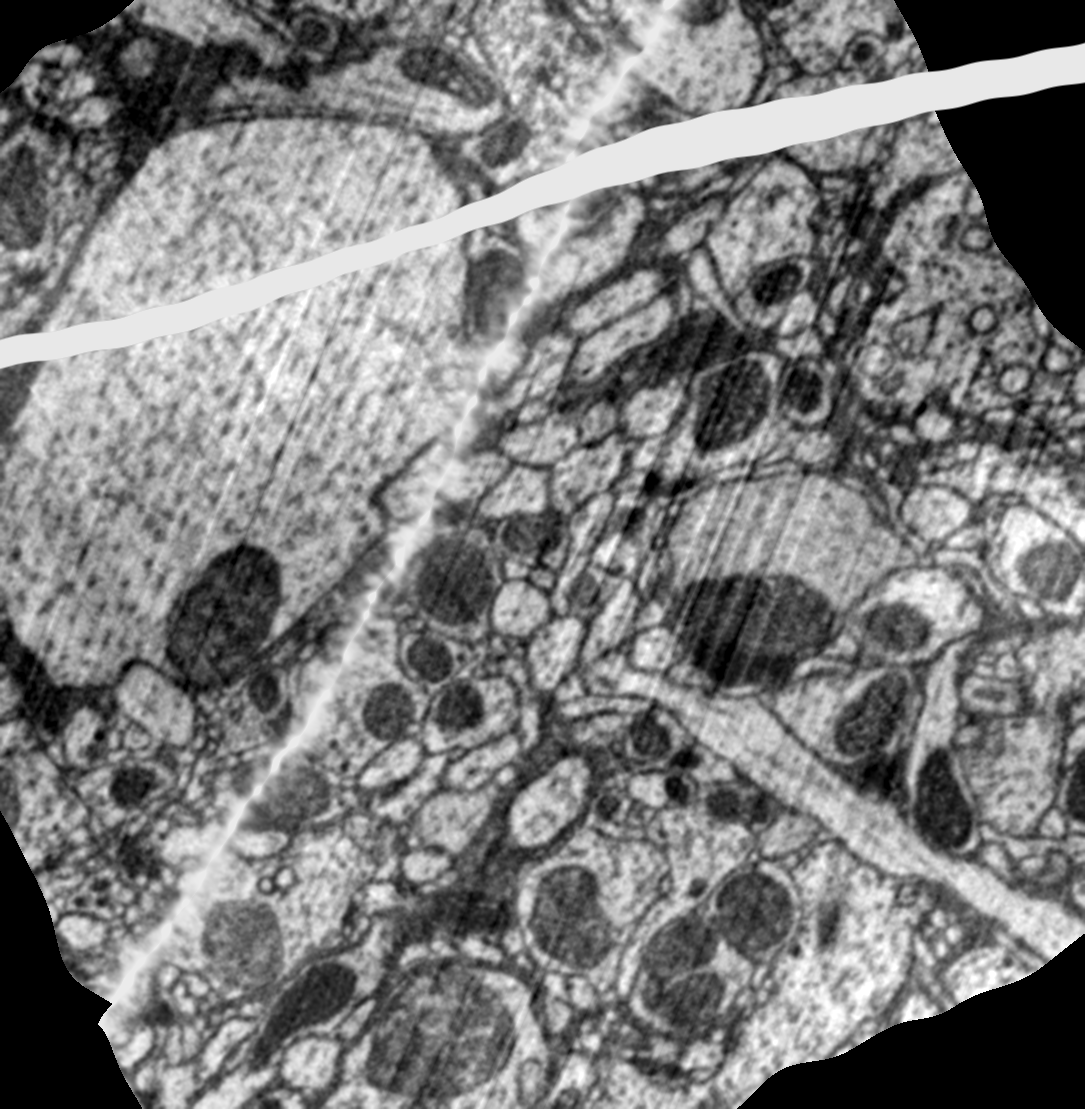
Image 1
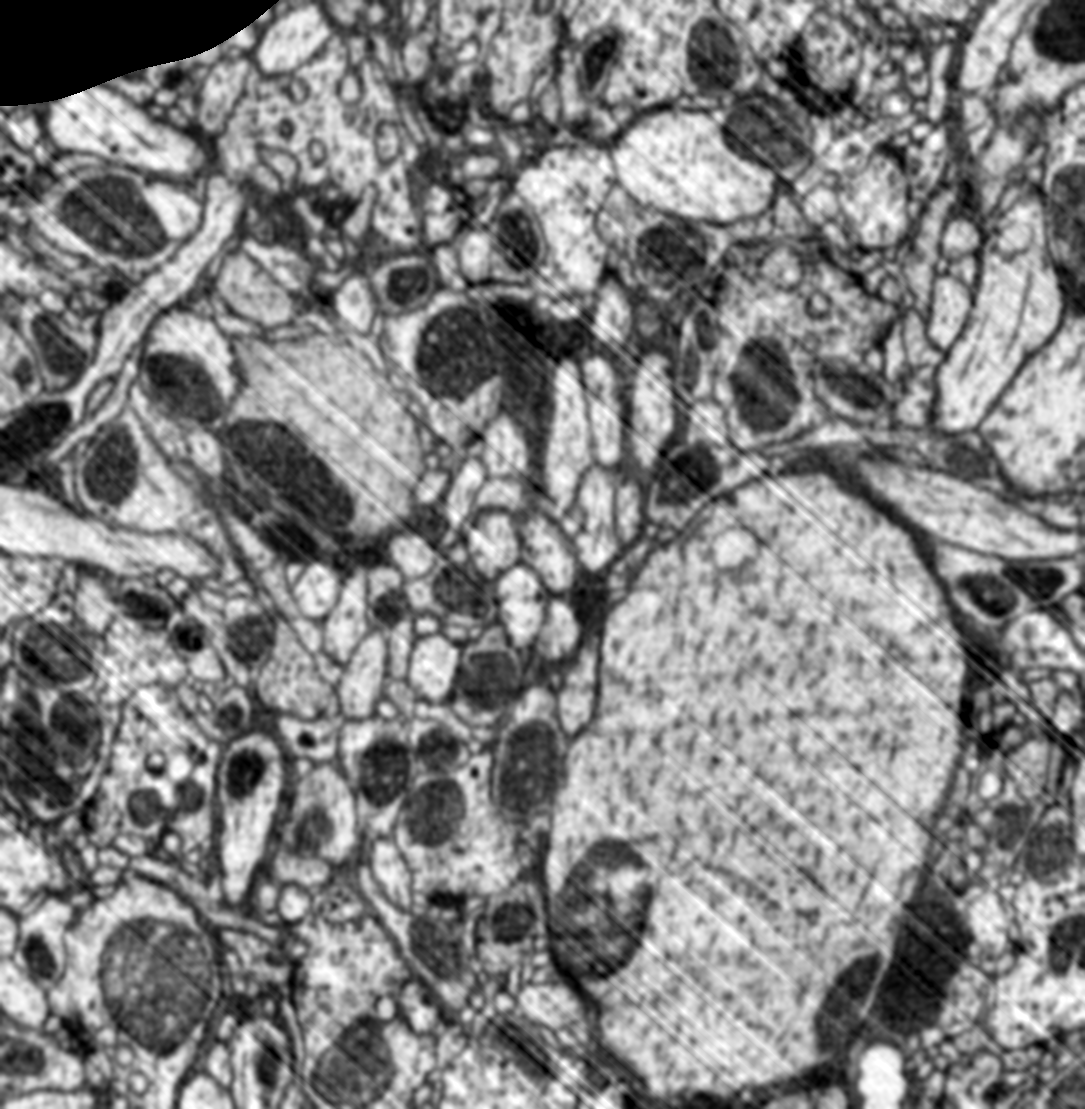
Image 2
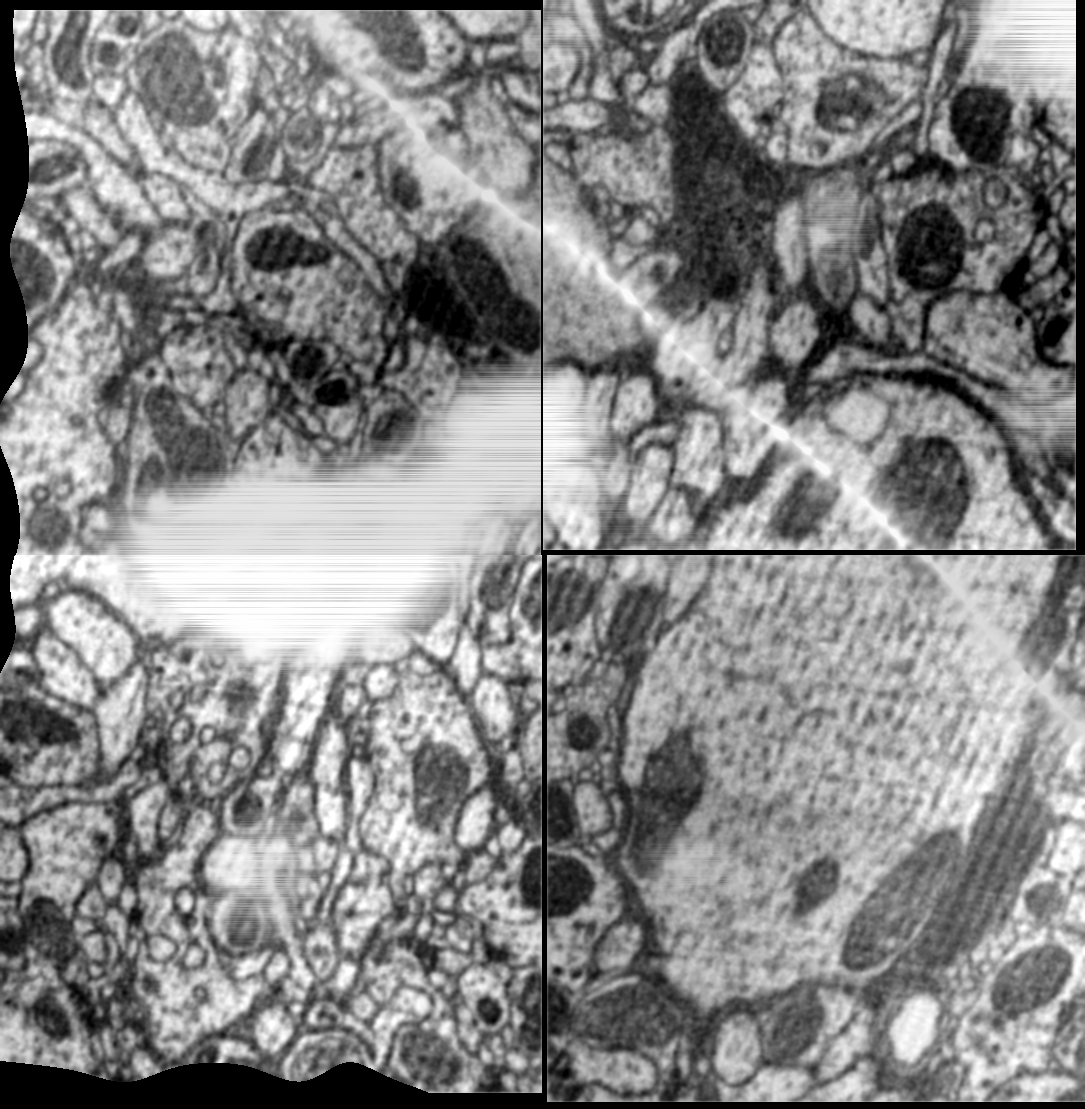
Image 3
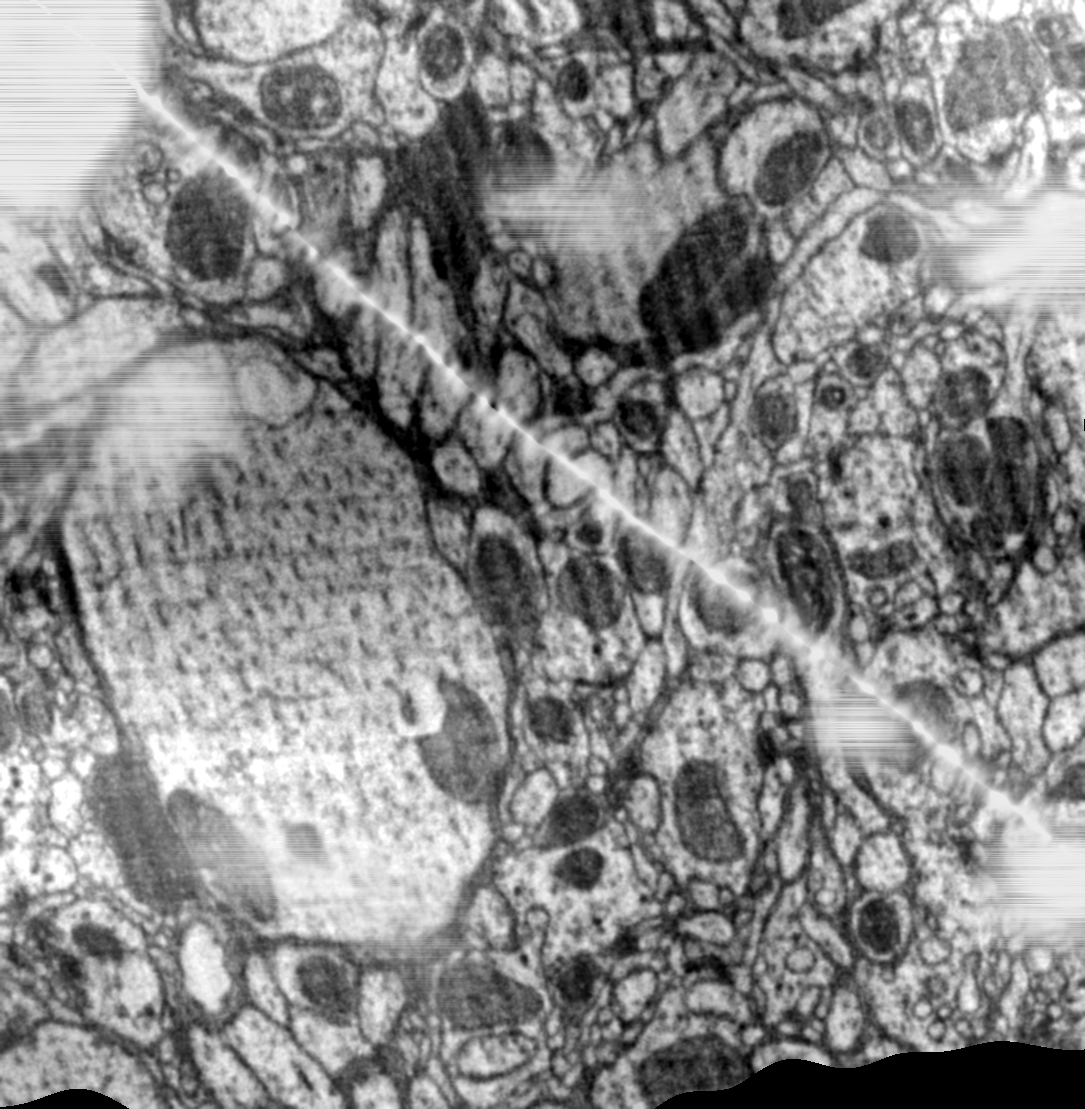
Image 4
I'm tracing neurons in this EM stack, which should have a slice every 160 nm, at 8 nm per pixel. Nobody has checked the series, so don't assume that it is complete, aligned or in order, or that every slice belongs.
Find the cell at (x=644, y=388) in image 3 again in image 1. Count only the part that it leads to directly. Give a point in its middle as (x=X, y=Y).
(x=585, y=471)

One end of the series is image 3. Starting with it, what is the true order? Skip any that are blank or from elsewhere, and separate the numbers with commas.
3, 4, 2, 1

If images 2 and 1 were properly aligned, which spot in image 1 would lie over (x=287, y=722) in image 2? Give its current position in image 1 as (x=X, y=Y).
(x=556, y=761)

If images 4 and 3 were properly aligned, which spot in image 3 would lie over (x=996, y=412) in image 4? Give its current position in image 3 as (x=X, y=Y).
(x=169, y=408)

